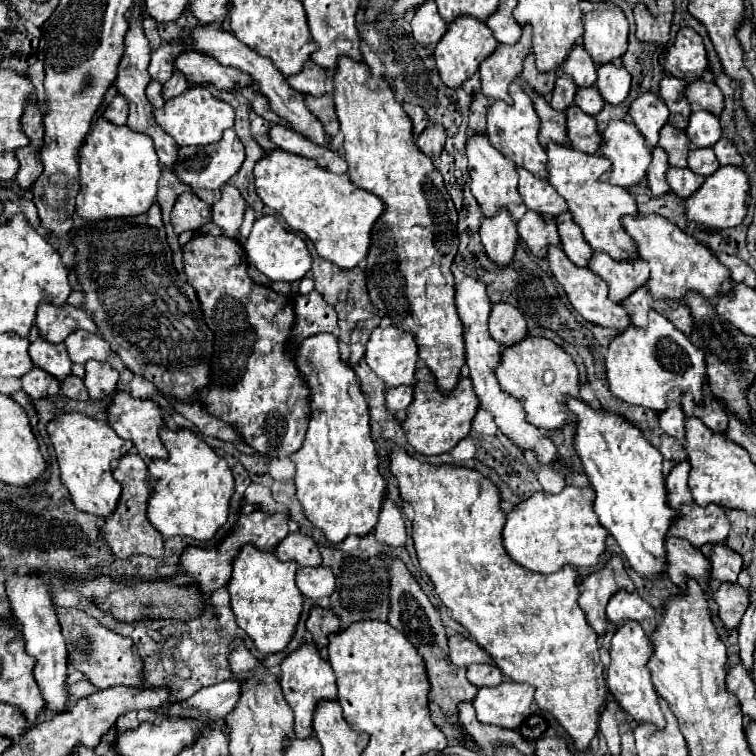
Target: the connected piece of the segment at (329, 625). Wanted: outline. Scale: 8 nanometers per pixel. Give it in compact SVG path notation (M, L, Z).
M315 607L311 609L311 615L307 619L307 629L313 637L313 643L317 645L321 657L327 659L327 637L331 633L339 633L339 619L333 611Z

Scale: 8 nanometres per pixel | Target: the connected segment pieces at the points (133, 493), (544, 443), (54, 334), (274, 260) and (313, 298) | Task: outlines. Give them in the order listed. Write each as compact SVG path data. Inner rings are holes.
M129 453L129 455L125 455L125 459L119 461L119 467L113 471L113 475L117 481L121 481L123 495L119 499L117 511L109 519L105 519L105 525L101 527L103 539L109 543L113 555L117 559L127 559L133 555L161 557L163 555L163 537L147 519L147 499L151 497L151 487L147 483L149 481L147 463L137 453Z
M465 277L463 283L457 287L457 295L455 295L455 303L457 303L457 311L459 311L459 319L463 323L463 339L465 339L465 365L469 367L469 375L473 379L473 387L475 387L475 393L479 395L481 399L481 407L485 411L489 411L495 419L495 425L499 427L499 431L509 439L513 441L513 445L517 445L519 449L523 451L533 451L535 459L541 463L541 465L553 465L557 463L559 455L557 455L557 445L551 441L551 437L529 425L525 421L525 411L521 407L521 403L505 393L501 387L499 387L499 381L495 377L495 369L499 367L501 363L501 353L503 353L503 347L501 343L497 343L495 339L491 339L489 331L487 331L487 321L489 321L489 313L491 313L491 301L487 297L487 291L485 291L485 285L473 277Z
M41 303L35 325L39 329L39 335L49 343L63 343L67 335L71 335L77 329L97 333L95 321L89 319L81 307L73 307L69 303L65 307Z
M261 217L255 221L253 231L245 241L245 251L249 263L255 265L271 281L301 281L311 269L311 255L307 251L305 241L297 233L287 231L275 217Z
M315 289L307 295L295 297L295 325L293 325L293 343L323 333L335 331L337 313L325 303L325 299Z

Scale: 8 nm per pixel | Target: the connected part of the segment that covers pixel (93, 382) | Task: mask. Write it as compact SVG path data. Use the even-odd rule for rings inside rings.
M89 363L85 365L85 387L91 401L101 401L115 391L119 373L109 363Z

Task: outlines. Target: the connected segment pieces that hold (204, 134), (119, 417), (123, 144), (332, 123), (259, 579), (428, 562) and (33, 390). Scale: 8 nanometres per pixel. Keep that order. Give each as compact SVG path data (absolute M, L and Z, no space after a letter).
M195 85L195 87L189 87L187 91L183 91L181 95L165 101L163 107L153 109L153 119L175 139L175 143L179 147L209 145L209 143L217 143L221 139L223 131L233 127L235 111L229 103L215 99L205 87Z
M115 393L113 403L109 405L109 425L121 439L133 441L135 449L145 455L147 461L151 459L167 459L167 449L159 437L159 431L165 427L163 411L155 401L149 399L133 399L129 393Z
M115 95L113 103L105 109L105 119L101 117L79 151L81 165L81 191L77 195L77 217L83 221L103 221L117 217L133 217L147 213L155 203L157 181L161 177L159 159L153 151L153 143L147 135L129 131L129 127L113 127L127 123L127 103L125 97Z
M305 95L305 107L321 121L321 125L325 127L325 131L329 131L331 137L335 137L339 133L339 121L337 121L337 115L333 109L331 95L323 95L323 97Z
M243 547L233 561L233 577L227 585L231 593L231 609L237 625L253 639L257 651L265 657L281 653L295 635L297 621L303 611L303 595L295 585L297 563L279 561L273 553L261 553L257 547Z
M393 445L389 455L389 469L399 481L401 499L413 505L413 541L421 569L429 575L435 593L451 611L451 617L461 623L469 635L493 657L503 675L517 683L535 687L535 703L557 717L563 729L573 737L577 751L587 751L597 733L601 705L607 701L607 685L603 665L599 661L597 635L589 627L583 609L579 607L577 571L563 565L551 575L535 573L519 567L503 547L505 513L501 511L499 489L493 481L475 469L459 465L421 463L407 455L405 449Z
M33 367L25 377L21 377L21 383L23 383L23 391L31 399L51 397L59 393L57 379L53 379L53 375L45 375L45 371L41 371L39 367Z

